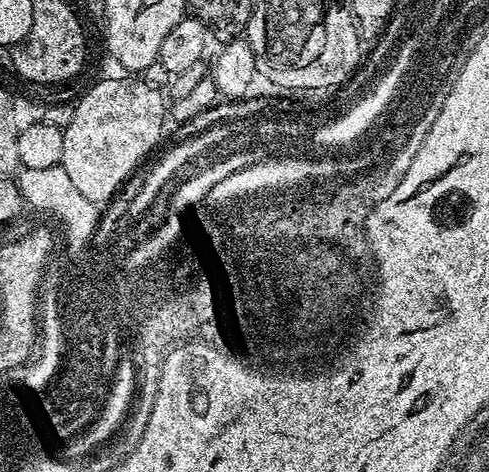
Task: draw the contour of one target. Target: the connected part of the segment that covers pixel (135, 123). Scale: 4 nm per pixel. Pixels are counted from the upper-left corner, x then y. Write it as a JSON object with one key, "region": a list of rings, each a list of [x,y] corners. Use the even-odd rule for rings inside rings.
{"region":[[[121,76],[106,77],[103,81],[96,82],[76,101],[72,123],[68,123],[68,127],[62,130],[64,155],[61,167],[68,171],[68,179],[72,179],[76,191],[80,191],[84,199],[99,207],[115,200],[116,194],[127,184],[131,174],[139,168],[137,165],[157,147],[158,140],[162,137],[162,120],[167,120],[168,117],[168,101],[161,88],[152,86],[143,79],[129,81],[129,76]]]}

